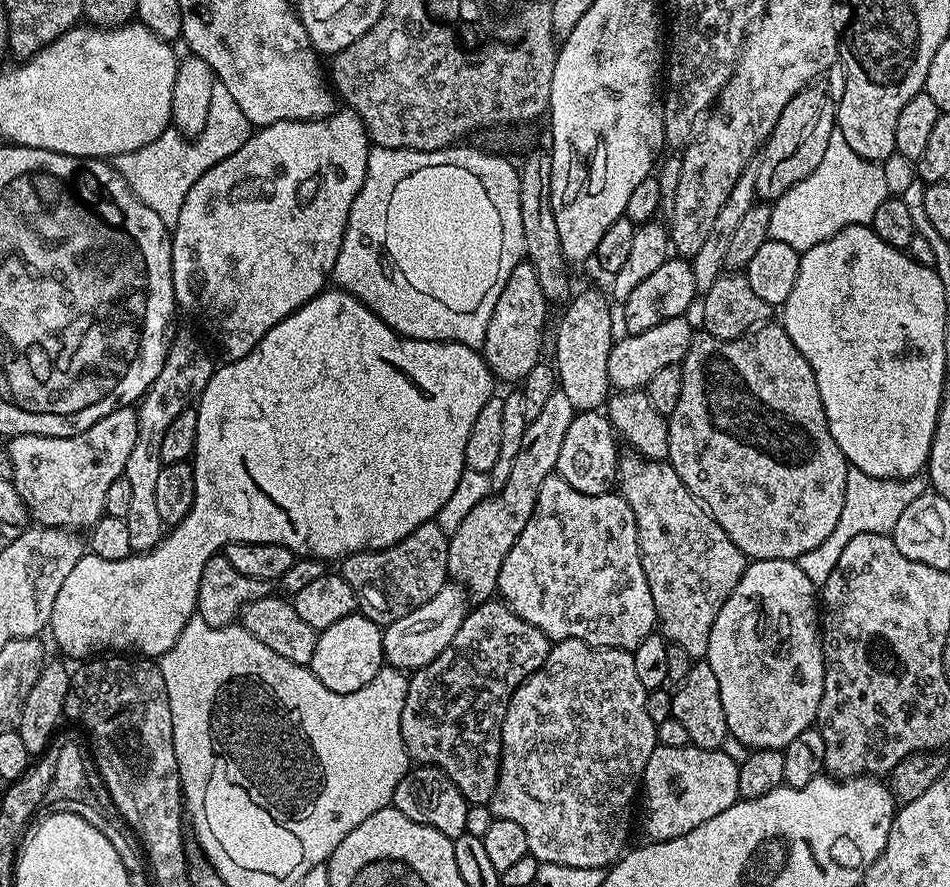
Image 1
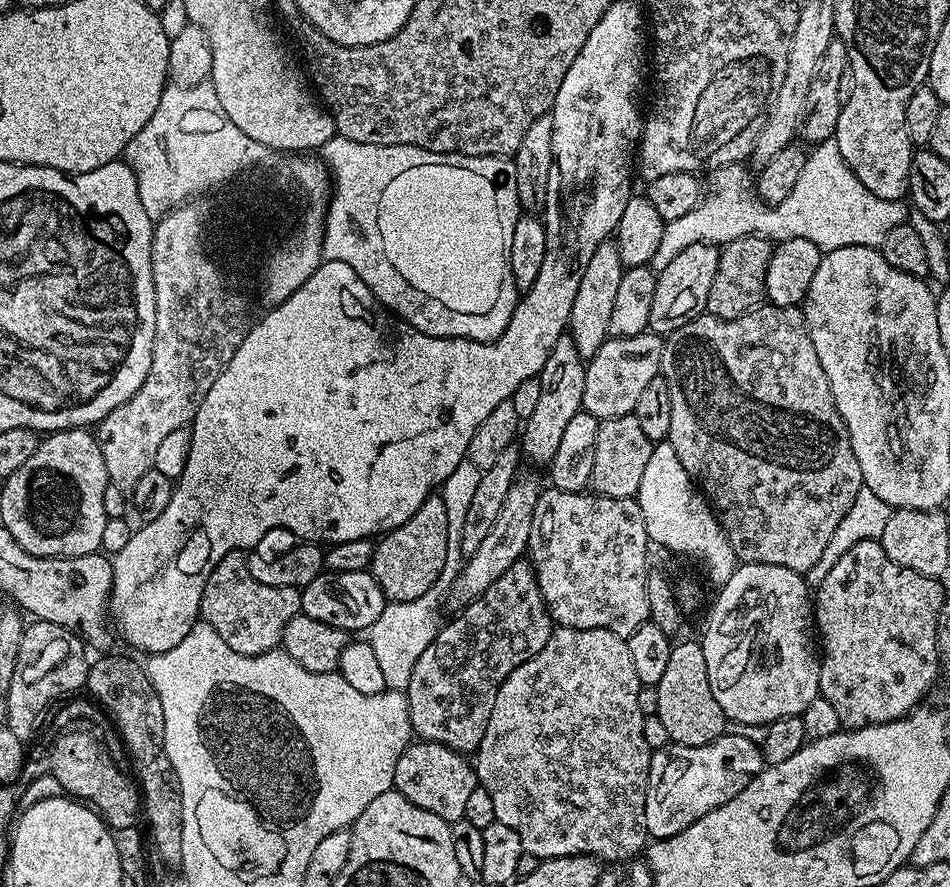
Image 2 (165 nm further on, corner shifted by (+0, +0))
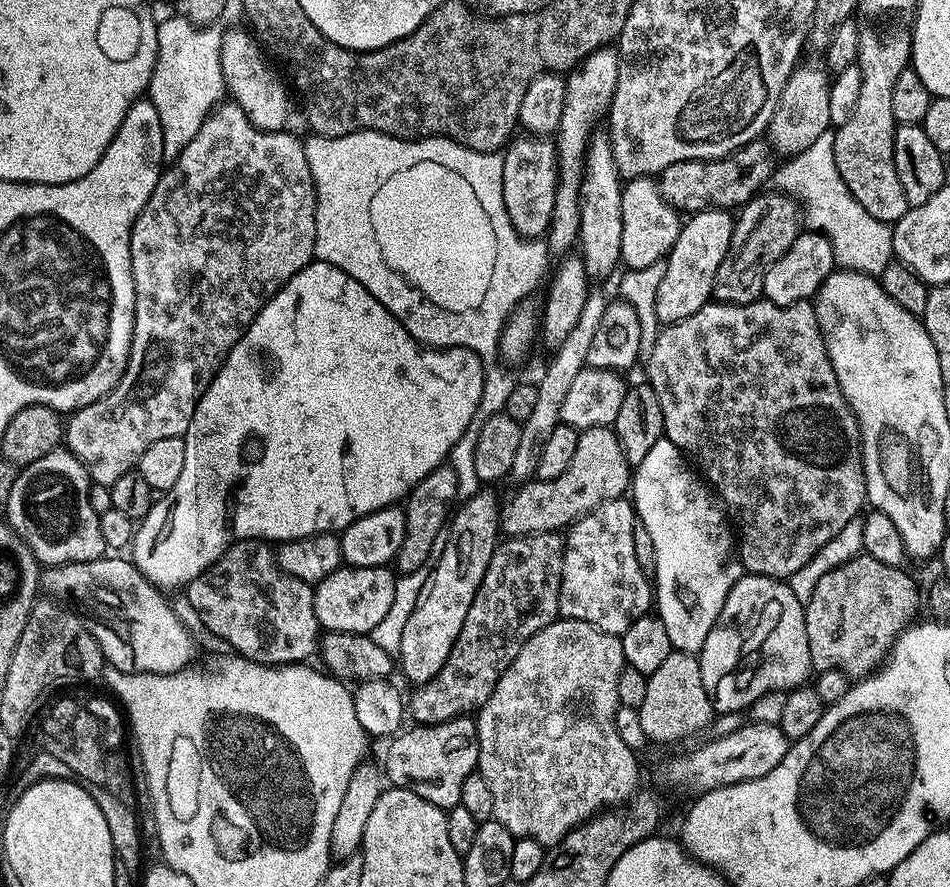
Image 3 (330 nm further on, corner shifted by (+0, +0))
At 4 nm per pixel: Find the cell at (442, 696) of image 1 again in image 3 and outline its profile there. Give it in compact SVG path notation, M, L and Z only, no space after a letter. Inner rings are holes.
M559 531L536 532L532 536L514 536L499 541L494 550L494 558L490 558L490 566L486 566L486 578L482 578L482 586L478 586L478 594L474 594L474 602L470 602L470 610L466 614L466 622L462 622L462 634L454 642L450 650L450 658L442 662L442 670L434 674L426 683L415 689L412 700L407 701L406 708L417 725L441 724L459 716L472 716L479 713L480 707L494 694L494 686L500 675L518 658L518 650L538 630L550 626L560 616L560 579L564 565L565 537Z

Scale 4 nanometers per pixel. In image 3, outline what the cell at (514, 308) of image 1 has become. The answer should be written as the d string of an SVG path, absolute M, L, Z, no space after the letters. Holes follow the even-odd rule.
M548 138L513 139L503 149L504 165L502 166L502 202L506 202L506 214L510 214L510 222L517 234L526 240L541 239L547 233L552 215L554 214L554 198L556 197L556 182L558 165L556 163L556 146Z

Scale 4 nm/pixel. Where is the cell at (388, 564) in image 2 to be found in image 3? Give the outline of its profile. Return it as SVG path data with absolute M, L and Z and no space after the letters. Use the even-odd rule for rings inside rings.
M441 466L430 470L430 474L426 474L426 478L422 478L408 493L406 503L403 505L406 518L406 538L402 538L402 546L394 561L397 573L419 572L424 568L423 564L428 559L428 563L433 559L434 553L441 543L442 533L450 520L450 509L456 500L457 486L457 475L454 474L454 470L449 466Z

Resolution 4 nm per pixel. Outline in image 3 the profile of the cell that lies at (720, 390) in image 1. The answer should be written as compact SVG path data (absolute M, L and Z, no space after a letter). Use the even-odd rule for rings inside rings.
M763 298L749 304L709 302L702 306L702 310L690 314L690 318L661 327L647 356L646 380L658 394L658 402L662 402L664 436L674 442L674 446L678 446L689 461L694 462L724 505L738 533L738 555L745 573L772 576L778 580L792 576L802 570L802 566L806 566L806 562L810 562L810 558L814 558L814 554L818 554L818 550L822 550L822 546L826 546L826 542L830 542L830 538L834 538L834 534L838 534L850 518L865 511L868 491L864 481L864 454L860 451L860 423L838 386L834 366L824 345L824 333L818 326L816 309L809 301L794 302L790 306L778 306Z

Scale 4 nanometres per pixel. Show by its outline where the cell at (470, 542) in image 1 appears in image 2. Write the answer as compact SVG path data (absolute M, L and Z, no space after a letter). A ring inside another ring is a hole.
M571 335L560 336L558 342L554 342L554 350L550 350L550 358L546 358L546 366L542 366L538 377L542 386L538 407L522 424L522 452L527 459L529 456L544 466L551 465L570 418L574 418L574 414L584 407L582 389L586 386L585 367L586 361L578 354L578 346L574 346Z

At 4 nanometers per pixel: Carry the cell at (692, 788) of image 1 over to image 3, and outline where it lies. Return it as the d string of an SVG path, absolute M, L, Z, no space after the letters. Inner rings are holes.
M746 722L738 730L734 730L734 734L717 736L709 741L709 744L678 757L665 766L664 780L674 791L699 794L722 786L762 778L762 774L770 774L770 770L774 770L774 766L778 766L778 762L786 758L790 747L790 742L786 734L782 734L779 724L753 722Z

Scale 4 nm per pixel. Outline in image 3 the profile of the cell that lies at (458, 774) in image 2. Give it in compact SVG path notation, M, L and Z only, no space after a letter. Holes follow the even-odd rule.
M459 716L441 724L421 724L391 737L392 745L382 759L391 787L405 788L442 809L459 808L462 785L480 763L480 743L472 716Z

